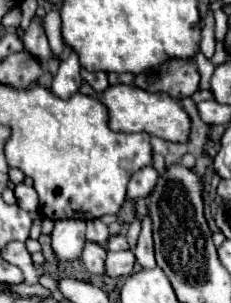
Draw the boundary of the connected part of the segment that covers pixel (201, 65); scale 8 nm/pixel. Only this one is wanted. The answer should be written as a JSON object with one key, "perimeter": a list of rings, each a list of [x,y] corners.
{"perimeter":[[[198,52],[196,56],[194,56],[194,60],[196,60],[196,64],[198,64],[198,70],[200,70],[200,76],[202,76],[202,80],[200,80],[200,88],[210,88],[210,78],[212,78],[212,72],[214,72],[214,66],[212,66],[212,62],[202,54],[202,52]]]}

